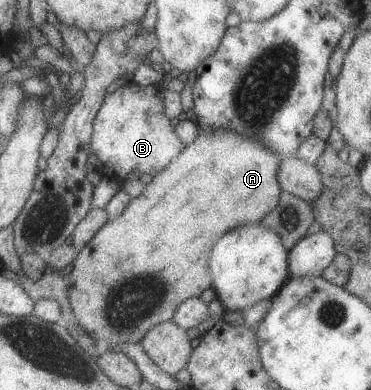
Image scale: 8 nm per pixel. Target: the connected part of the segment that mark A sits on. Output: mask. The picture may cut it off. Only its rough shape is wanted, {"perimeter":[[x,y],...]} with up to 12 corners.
{"perimeter":[[200,129],[80,250],[74,319],[113,349],[213,288],[282,159]]}

